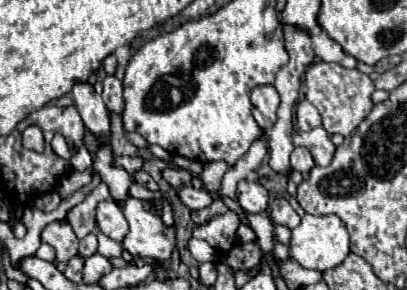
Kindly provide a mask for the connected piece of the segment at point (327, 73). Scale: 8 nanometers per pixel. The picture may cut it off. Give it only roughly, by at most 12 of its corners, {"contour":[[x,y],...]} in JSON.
{"contour":[[312,63],[306,99],[324,129],[348,137],[370,113],[374,83],[338,63]]}

